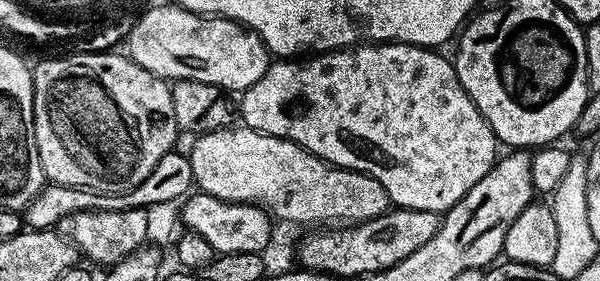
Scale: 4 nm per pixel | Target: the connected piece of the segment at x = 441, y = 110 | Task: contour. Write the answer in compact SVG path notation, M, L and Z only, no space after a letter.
M363 42L357 46L311 55L303 59L306 60L303 64L298 58L282 58L271 63L270 69L262 75L260 82L256 82L241 93L239 100L242 101L237 101L236 107L240 113L241 123L245 127L276 138L291 140L301 148L307 148L313 156L319 156L336 168L351 168L354 172L363 172L376 178L376 182L384 186L391 205L445 214L449 208L456 206L456 202L460 202L460 198L464 198L464 194L468 194L468 190L472 190L472 186L476 186L476 182L480 182L480 178L484 178L484 174L488 174L488 170L492 170L492 166L500 156L500 151L498 152L500 141L494 135L492 126L484 118L484 114L480 114L470 95L462 88L453 63L447 57L445 60L440 53L441 51L432 48L423 48L421 44Z

